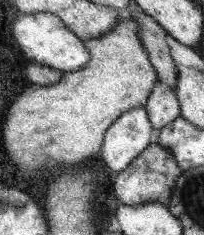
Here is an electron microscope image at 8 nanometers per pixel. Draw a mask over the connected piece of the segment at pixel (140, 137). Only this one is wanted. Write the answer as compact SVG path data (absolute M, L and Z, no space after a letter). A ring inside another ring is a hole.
M146 107L130 109L108 127L99 150L100 158L110 170L120 172L152 143L156 134Z

